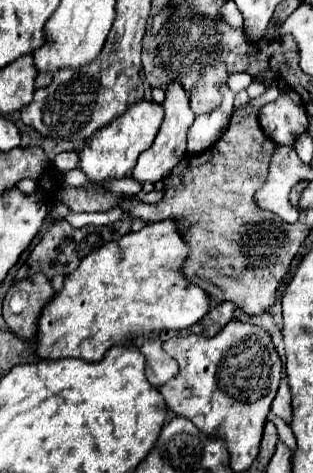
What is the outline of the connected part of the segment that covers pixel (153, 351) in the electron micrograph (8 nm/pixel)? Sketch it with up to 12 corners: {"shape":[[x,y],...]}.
{"shape":[[146,339],[140,351],[146,357],[146,377],[162,387],[176,377],[178,363],[160,339]]}

